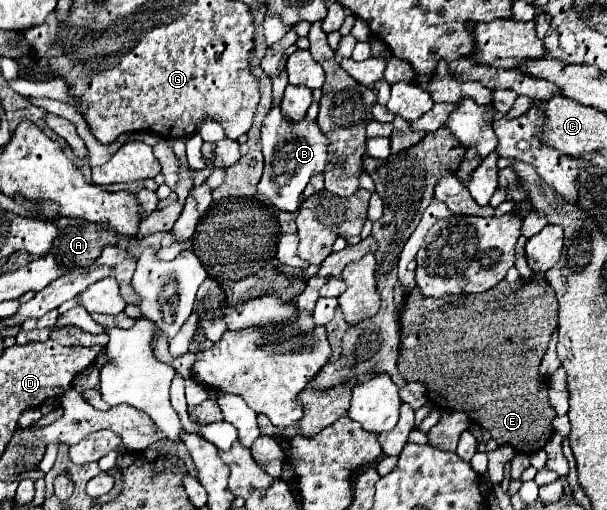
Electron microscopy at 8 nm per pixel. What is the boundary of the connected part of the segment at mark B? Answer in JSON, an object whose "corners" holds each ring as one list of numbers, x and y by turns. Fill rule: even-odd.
{"corners":[[271,105,269,113,265,115,263,127,261,127,261,143,263,143,263,155,265,155,265,173,257,185,259,193,267,195,271,205,275,205,281,211,297,211,301,205,301,195,313,175,321,175,331,161,333,165,343,165,345,159,339,155,329,157,327,145,329,139,319,129,317,121,303,119,303,121,291,121,281,113,281,105]]}

